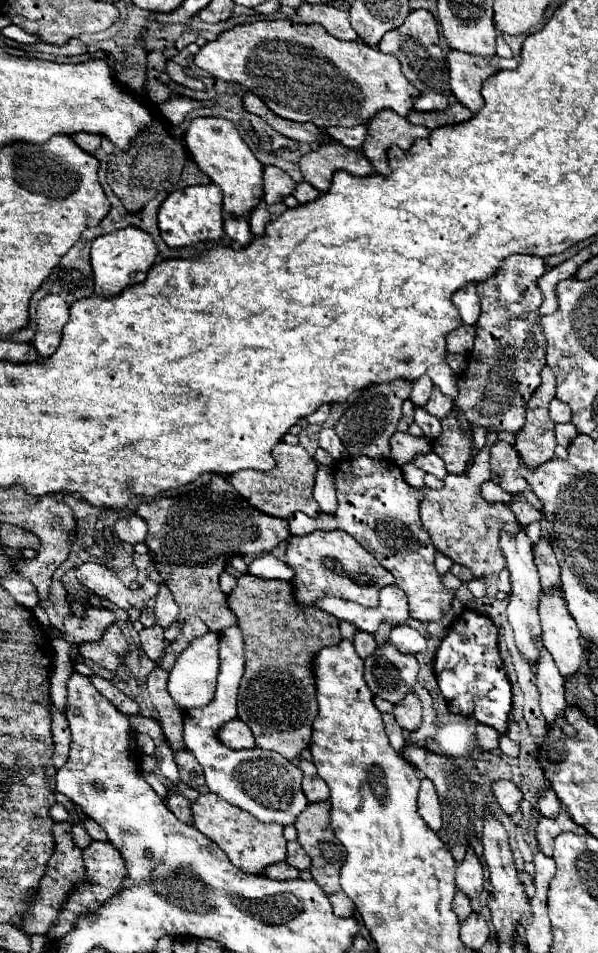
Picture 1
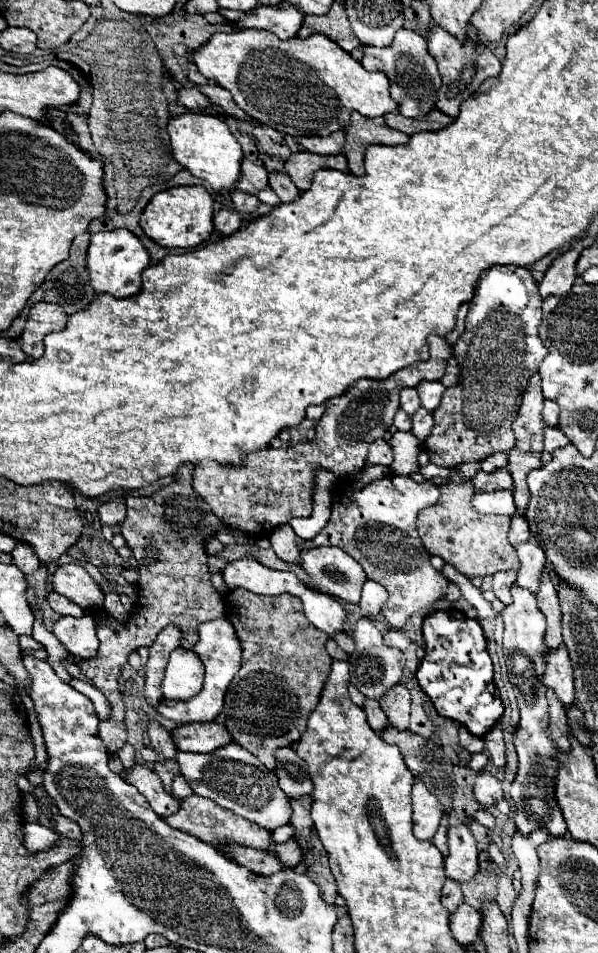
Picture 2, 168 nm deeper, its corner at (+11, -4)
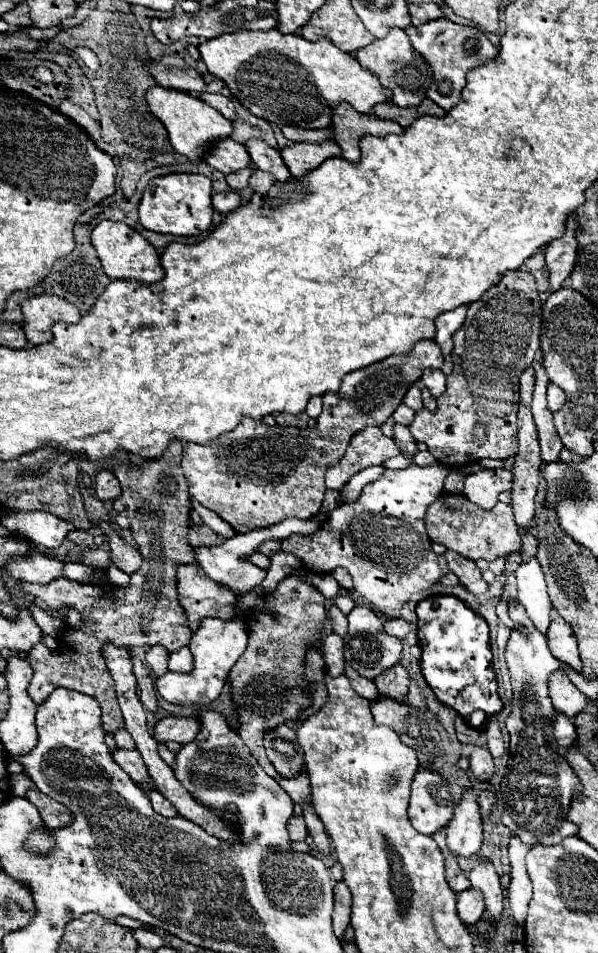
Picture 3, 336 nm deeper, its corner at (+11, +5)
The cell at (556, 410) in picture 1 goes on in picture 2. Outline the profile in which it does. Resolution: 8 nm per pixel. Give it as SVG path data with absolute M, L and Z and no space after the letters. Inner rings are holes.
M544 400L544 410L542 410L542 416L544 416L544 424L546 426L558 426L558 404L554 404L552 400Z

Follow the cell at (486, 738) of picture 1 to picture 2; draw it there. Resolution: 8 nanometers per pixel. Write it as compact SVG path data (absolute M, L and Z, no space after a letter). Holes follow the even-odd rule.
M460 728L460 744L470 752L470 754L474 754L474 752L484 752L484 740L482 738L478 738L478 736L474 736L474 734L470 734L468 732L468 728Z

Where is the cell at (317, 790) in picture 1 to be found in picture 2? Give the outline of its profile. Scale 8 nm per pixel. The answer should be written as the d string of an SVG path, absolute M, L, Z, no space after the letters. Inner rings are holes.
M292 746L278 748L274 774L278 776L278 784L288 798L300 798L304 794L312 794L312 780L308 768Z

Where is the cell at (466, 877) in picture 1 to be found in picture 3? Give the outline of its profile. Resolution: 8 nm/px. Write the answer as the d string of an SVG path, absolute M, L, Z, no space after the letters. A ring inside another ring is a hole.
M464 791L462 803L456 807L454 817L446 825L448 851L456 857L472 857L482 845L482 819L476 795Z

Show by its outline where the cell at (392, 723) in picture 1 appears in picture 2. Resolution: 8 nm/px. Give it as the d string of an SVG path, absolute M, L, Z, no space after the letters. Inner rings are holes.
M368 698L368 700L364 700L362 708L364 708L366 716L368 716L368 724L372 726L372 730L382 732L382 730L386 728L386 724L388 724L388 718L386 718L384 710L380 708L378 700L370 700L370 698Z

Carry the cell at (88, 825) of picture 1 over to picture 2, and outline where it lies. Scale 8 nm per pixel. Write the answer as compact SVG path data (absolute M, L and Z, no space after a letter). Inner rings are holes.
M60 814L54 816L52 828L54 828L58 834L62 834L62 836L66 836L66 838L70 838L70 840L80 840L80 836L82 836L78 824L72 822L72 820L68 820L68 818L64 818L64 816L60 816Z

